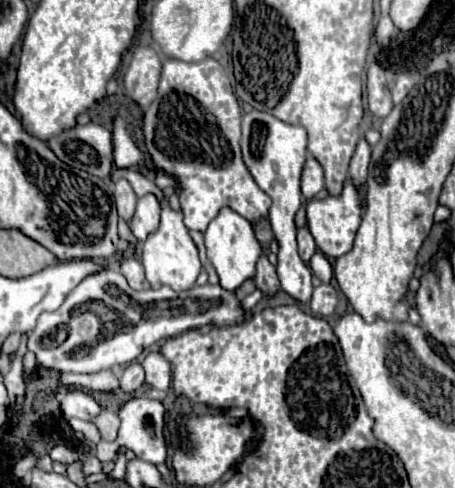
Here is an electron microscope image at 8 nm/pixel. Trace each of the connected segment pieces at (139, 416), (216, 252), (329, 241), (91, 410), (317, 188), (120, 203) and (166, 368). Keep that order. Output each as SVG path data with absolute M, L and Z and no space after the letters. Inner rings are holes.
M132 397L128 399L116 413L120 417L120 429L116 437L118 447L126 447L136 453L136 457L150 461L154 465L166 463L166 439L164 439L164 405L158 399L150 397Z
M222 209L220 215L210 221L206 233L204 233L204 247L206 247L206 255L210 259L210 263L214 265L218 279L220 279L220 287L226 291L238 291L238 287L246 281L252 279L256 273L256 261L262 255L262 247L254 235L252 225L240 217L238 213L234 213L232 209Z
M346 183L342 195L338 197L326 197L326 199L310 199L306 203L306 227L310 229L316 247L326 255L326 257L342 257L352 249L356 231L360 227L360 197L366 195L364 189L354 189L350 183Z
M82 391L58 393L58 401L66 417L82 417L84 421L92 421L102 411L102 407L96 405L96 399Z
M308 157L304 163L304 171L300 177L300 189L304 197L314 197L324 189L324 177L322 177L322 167L314 157Z
M122 179L122 181L116 183L114 199L116 199L118 215L120 215L126 223L130 223L132 217L134 217L134 209L136 209L136 201L138 201L138 197L136 197L136 193L132 191L132 187L130 187L128 181Z
M158 351L146 353L146 357L142 357L142 367L146 371L146 383L150 383L156 389L168 391L168 387L172 383L170 363Z

